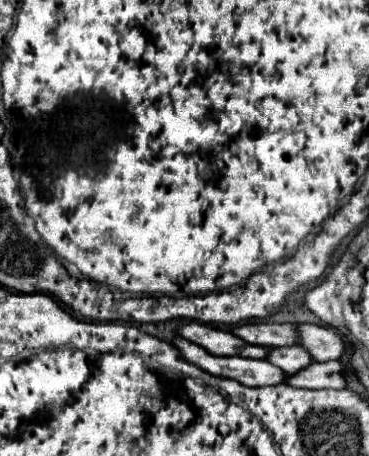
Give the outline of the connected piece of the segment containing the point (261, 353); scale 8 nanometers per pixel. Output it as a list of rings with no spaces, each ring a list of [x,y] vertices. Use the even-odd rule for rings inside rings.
[[[194,322],[184,324],[180,328],[180,336],[202,346],[214,356],[244,356],[244,358],[264,360],[270,354],[270,348],[248,344],[242,338],[234,336],[232,332],[218,330],[216,326],[208,326],[208,324],[194,324]]]

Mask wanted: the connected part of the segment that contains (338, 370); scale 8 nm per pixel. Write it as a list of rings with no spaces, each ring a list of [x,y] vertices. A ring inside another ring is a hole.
[[[314,362],[310,368],[290,376],[290,382],[286,382],[294,388],[346,388],[346,378],[344,378],[344,364],[342,362]]]

